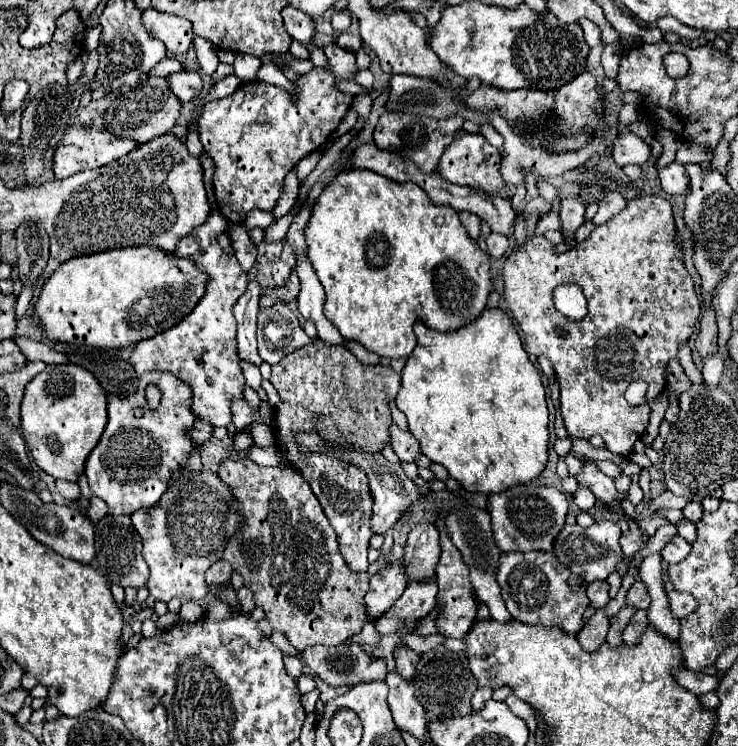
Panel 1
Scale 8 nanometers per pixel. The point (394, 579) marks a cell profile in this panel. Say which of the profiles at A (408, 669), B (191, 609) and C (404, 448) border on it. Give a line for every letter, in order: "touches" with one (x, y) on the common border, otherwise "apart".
A: apart
B: apart
C: apart

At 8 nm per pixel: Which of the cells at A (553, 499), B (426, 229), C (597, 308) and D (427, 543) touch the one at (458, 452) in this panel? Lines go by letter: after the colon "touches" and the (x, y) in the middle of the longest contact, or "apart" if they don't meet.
A: touches (509, 487)
B: touches (437, 329)
C: touches (520, 334)
D: apart

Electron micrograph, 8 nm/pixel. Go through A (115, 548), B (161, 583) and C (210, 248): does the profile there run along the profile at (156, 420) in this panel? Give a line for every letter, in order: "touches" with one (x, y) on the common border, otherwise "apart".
A: touches (120, 514)
B: touches (152, 506)
C: touches (179, 380)

